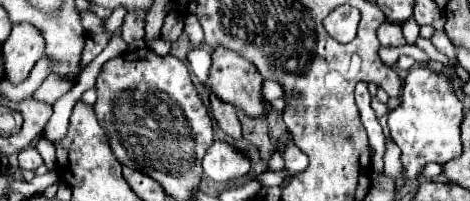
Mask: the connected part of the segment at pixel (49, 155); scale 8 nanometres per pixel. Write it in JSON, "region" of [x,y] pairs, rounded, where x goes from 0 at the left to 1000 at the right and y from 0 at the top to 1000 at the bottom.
{"region":[[[87,682],[83,692],[83,711],[79,711],[79,751],[87,761],[87,781],[91,781],[91,801],[96,801],[96,821],[100,821],[100,841],[121,841],[121,791],[117,791],[117,721],[104,701],[104,692],[96,692],[96,682]]]}

